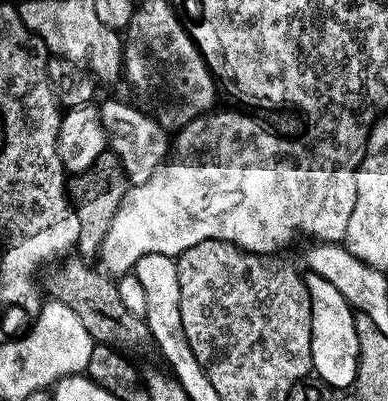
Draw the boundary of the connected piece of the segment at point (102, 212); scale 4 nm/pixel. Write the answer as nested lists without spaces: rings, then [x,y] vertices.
[[[102,152],[100,158],[88,170],[73,173],[68,180],[68,195],[74,205],[76,218],[80,218],[80,234],[76,252],[79,257],[97,257],[102,251],[104,234],[108,234],[108,226],[112,226],[112,218],[116,218],[116,210],[128,191],[126,171],[115,152]]]

